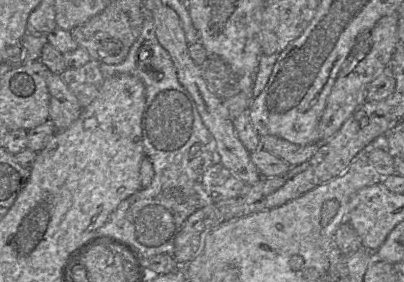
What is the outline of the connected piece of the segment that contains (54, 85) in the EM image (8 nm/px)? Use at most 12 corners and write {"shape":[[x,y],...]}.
{"shape":[[46,68],[49,121],[63,131],[82,108],[60,75]]}

